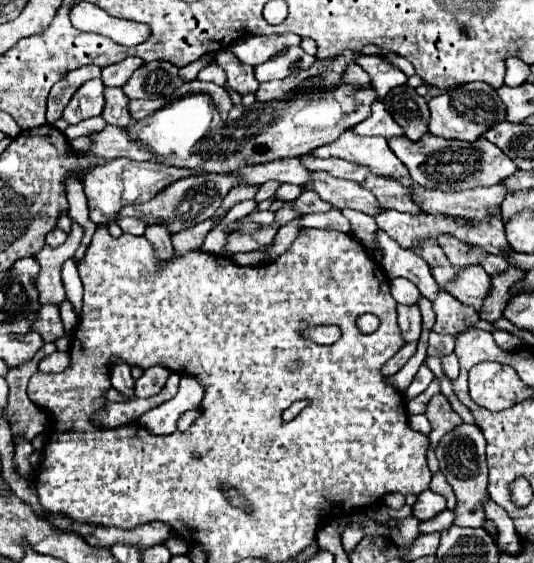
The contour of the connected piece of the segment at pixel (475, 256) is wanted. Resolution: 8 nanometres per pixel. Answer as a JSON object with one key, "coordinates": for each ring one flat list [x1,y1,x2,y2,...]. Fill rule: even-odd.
{"coordinates":[[440,235,438,237,438,245,444,249,448,261,454,267,466,267,466,265,474,265,480,263,480,251,472,249,468,243,458,241,452,235]]}

